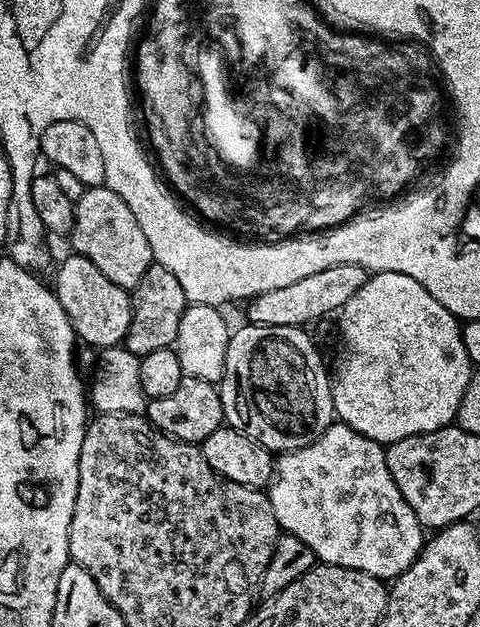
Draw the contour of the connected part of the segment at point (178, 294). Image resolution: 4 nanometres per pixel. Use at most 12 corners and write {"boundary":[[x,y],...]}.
{"boundary":[[153,262],[130,295],[123,347],[173,347],[189,305],[182,282]]}

